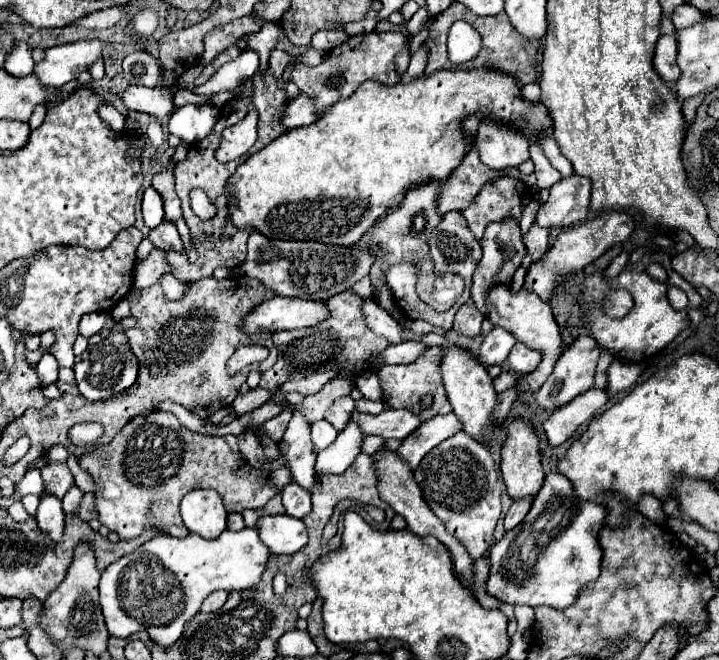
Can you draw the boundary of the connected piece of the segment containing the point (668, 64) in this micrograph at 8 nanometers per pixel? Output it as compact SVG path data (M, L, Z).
M660 35L656 43L656 53L654 53L654 69L662 79L672 85L674 79L678 79L678 65L676 65L676 55L678 55L678 41L676 35Z

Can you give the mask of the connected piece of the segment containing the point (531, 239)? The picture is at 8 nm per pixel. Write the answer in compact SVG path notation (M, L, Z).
M536 225L530 227L530 231L526 233L524 237L524 243L526 243L526 249L528 253L532 255L532 261L538 261L546 255L546 251L550 249L550 231L546 229L538 229Z

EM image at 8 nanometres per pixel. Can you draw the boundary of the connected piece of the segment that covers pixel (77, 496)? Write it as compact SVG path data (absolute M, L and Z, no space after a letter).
M72 487L72 489L64 495L64 499L62 499L62 503L64 503L64 515L76 515L78 509L80 509L82 497L84 497L84 493L82 493L80 489L74 489L74 487Z

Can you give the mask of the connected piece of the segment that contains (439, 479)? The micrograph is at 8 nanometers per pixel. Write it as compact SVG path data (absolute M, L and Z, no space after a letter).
M458 431L434 447L426 459L422 459L414 471L414 479L422 489L422 497L428 507L434 511L434 515L438 515L438 519L442 519L442 523L446 523L446 529L454 533L458 541L462 541L468 555L472 559L484 557L492 547L494 527L502 513L502 485L490 451L486 451L478 441L470 439L464 431Z

